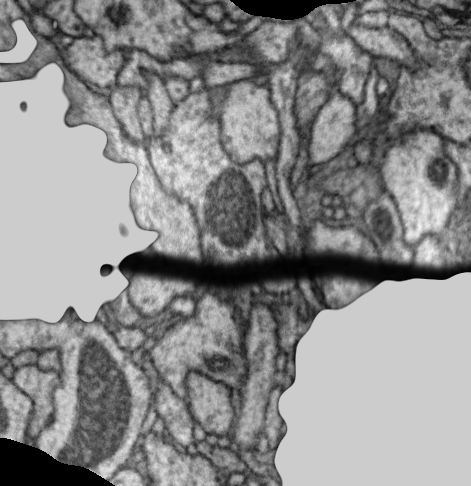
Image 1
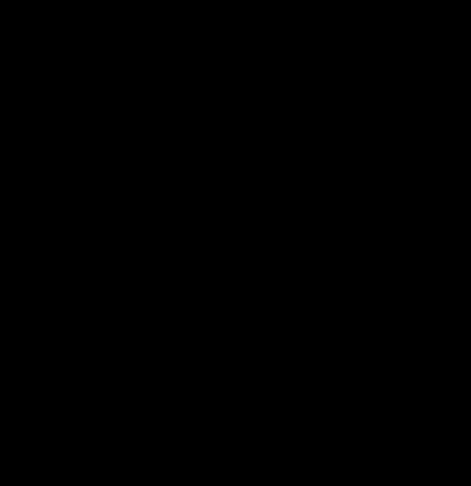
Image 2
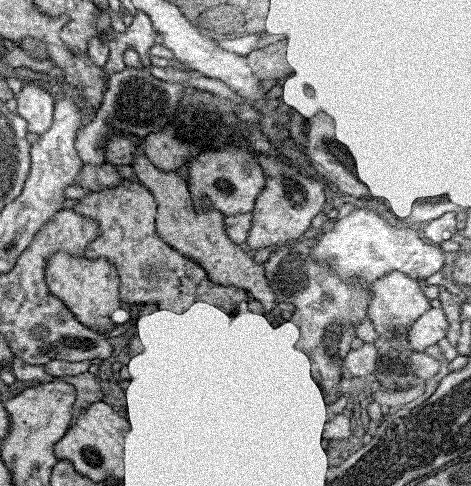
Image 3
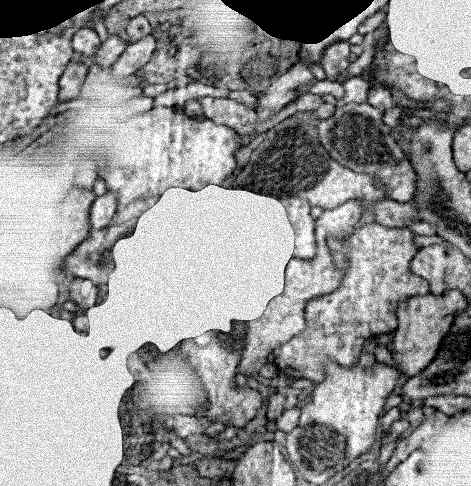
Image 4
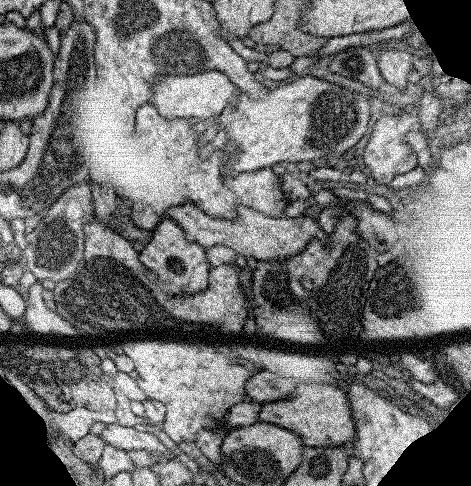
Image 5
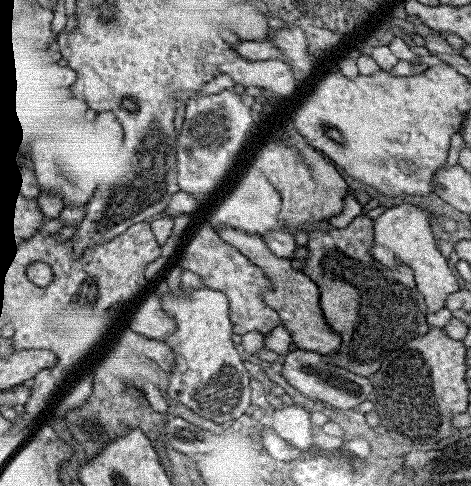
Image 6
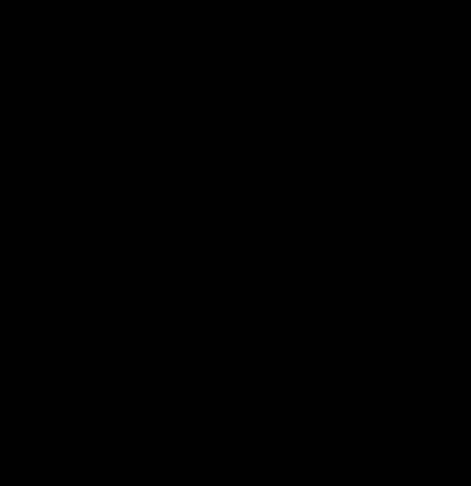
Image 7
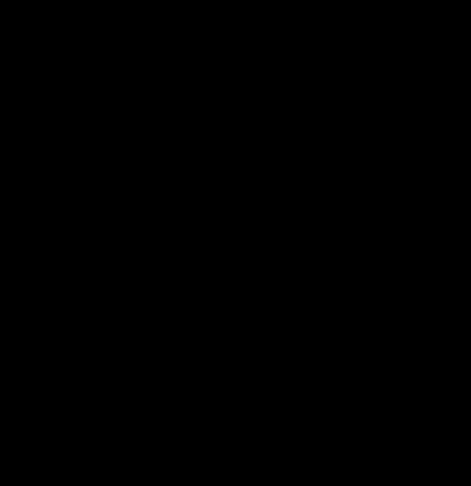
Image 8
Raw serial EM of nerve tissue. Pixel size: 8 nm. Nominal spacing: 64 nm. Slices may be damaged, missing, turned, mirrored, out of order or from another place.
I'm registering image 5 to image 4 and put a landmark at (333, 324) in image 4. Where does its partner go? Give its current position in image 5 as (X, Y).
(215, 174)

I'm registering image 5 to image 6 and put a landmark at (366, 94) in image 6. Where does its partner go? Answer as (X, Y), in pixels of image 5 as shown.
(155, 366)

